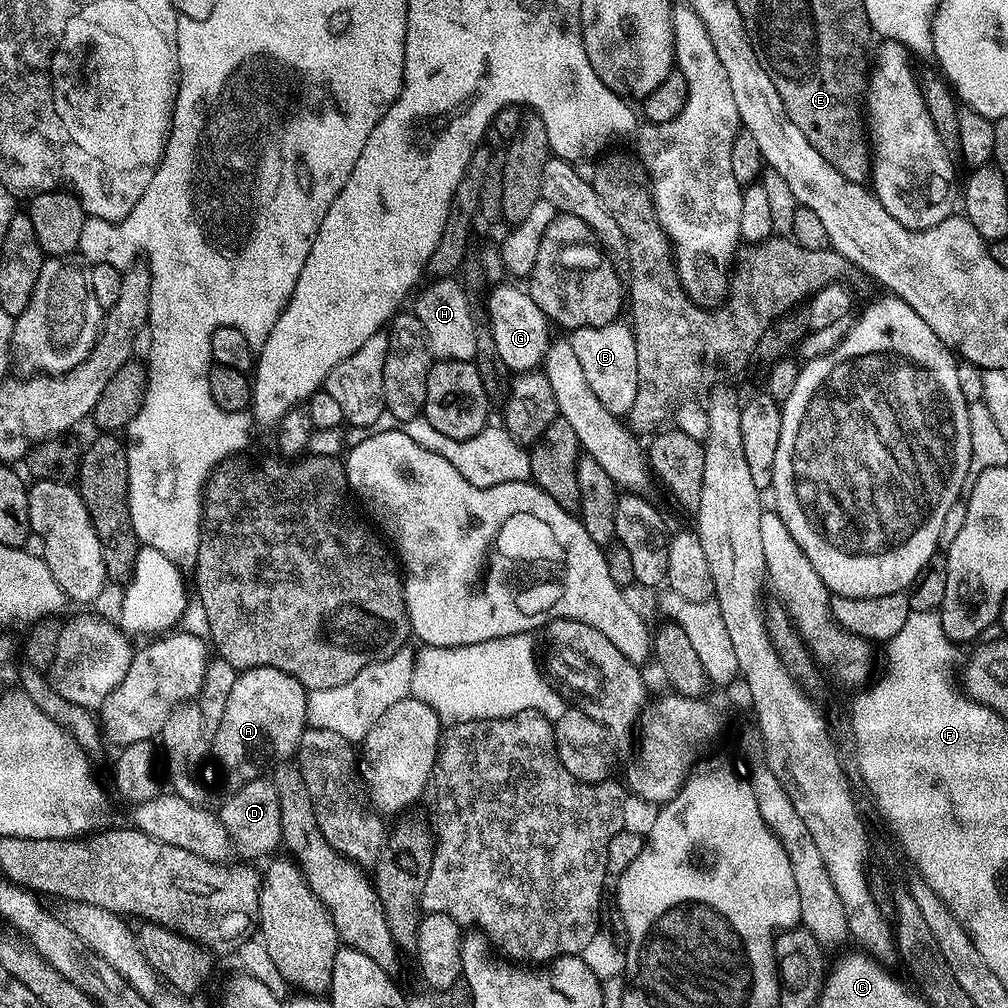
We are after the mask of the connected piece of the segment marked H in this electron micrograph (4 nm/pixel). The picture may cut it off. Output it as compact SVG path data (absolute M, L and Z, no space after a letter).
M436 278L431 282L433 284L425 283L415 293L417 296L414 305L418 322L422 322L429 357L436 360L475 361L478 356L478 331L476 332L476 320L472 317L472 304L468 301L463 286L456 278Z

